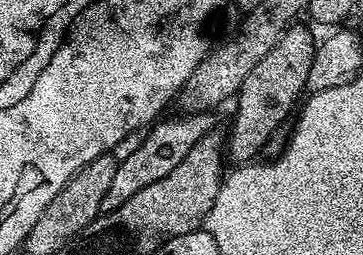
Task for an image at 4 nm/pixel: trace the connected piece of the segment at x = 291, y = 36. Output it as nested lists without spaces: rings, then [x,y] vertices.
[[[297,27],[288,28],[269,54],[261,58],[241,82],[234,101],[235,117],[231,120],[231,133],[225,136],[226,155],[230,159],[232,156],[236,165],[242,166],[254,161],[258,157],[255,155],[266,149],[276,135],[275,131],[286,122],[291,111],[291,115],[296,111],[301,97],[307,92],[306,79],[313,65],[317,37],[309,29]]]

